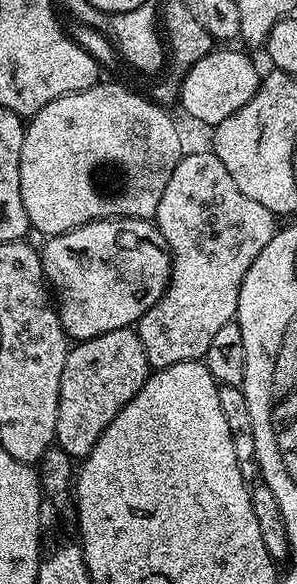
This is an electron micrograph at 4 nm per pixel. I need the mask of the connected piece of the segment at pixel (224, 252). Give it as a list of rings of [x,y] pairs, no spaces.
[[[187,151],[177,163],[177,167],[173,167],[169,183],[165,183],[165,195],[161,195],[161,203],[153,221],[159,234],[167,240],[167,248],[172,256],[171,278],[166,291],[137,322],[137,332],[145,347],[147,362],[152,370],[156,370],[169,367],[173,363],[206,358],[209,343],[215,333],[220,327],[225,327],[225,323],[236,320],[241,283],[257,255],[261,255],[261,251],[265,251],[265,247],[275,237],[277,217],[269,211],[269,207],[261,207],[261,203],[249,199],[249,195],[244,195],[238,189],[237,183],[233,183],[233,175],[225,171],[225,163],[217,159],[214,151]]]

